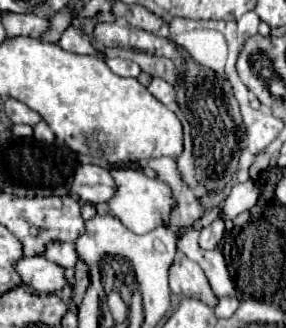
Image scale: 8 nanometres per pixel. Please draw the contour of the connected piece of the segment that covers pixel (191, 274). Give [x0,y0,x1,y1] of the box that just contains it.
[169,256,219,308]

